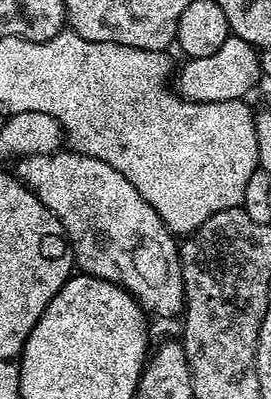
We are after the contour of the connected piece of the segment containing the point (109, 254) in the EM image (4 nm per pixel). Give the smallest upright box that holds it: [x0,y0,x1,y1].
[16,151,188,319]

